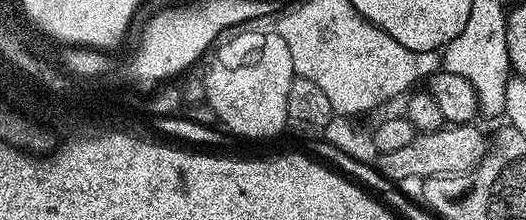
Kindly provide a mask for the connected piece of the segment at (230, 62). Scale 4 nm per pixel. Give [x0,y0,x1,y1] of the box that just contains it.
[202,27,296,137]

